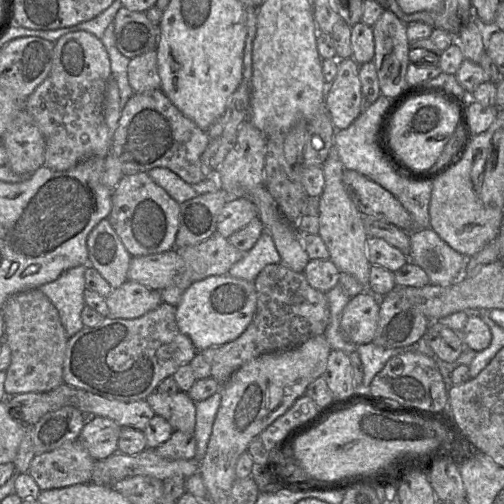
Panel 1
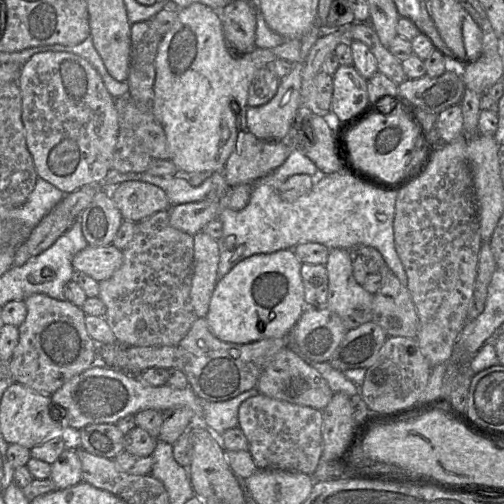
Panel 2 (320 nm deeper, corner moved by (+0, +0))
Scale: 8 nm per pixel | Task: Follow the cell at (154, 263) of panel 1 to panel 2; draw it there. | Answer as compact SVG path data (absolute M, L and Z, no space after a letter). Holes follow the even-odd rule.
M114 245L87 247L75 254L72 265L75 272L82 272L97 282L108 279L121 266L122 250Z

